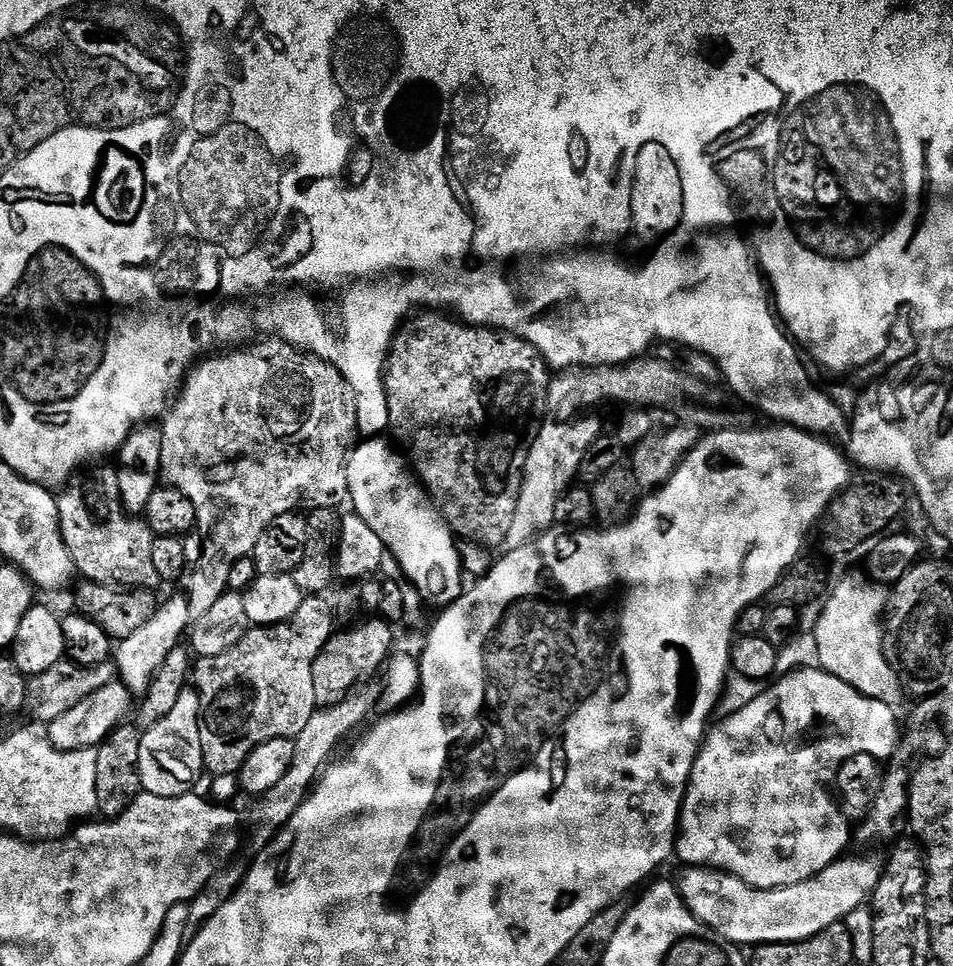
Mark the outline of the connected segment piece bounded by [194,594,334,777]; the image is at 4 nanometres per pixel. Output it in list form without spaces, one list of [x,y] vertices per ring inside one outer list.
[[[320,594],[305,595],[302,606],[281,624],[252,626],[230,650],[213,656],[202,656],[194,664],[194,687],[200,693],[200,733],[205,769],[216,776],[235,777],[250,758],[254,746],[270,742],[270,738],[291,740],[318,710],[314,698],[314,662],[334,631],[334,608]]]

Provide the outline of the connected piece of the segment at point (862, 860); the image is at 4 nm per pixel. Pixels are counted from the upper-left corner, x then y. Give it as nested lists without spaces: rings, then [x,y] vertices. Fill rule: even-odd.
[[[856,856],[853,860],[841,858],[835,860],[826,870],[819,872],[806,882],[798,882],[794,886],[762,890],[734,878],[729,872],[717,872],[714,868],[688,866],[683,869],[678,891],[680,901],[710,930],[722,937],[729,944],[759,946],[761,944],[793,944],[799,940],[810,938],[830,926],[847,921],[854,910],[865,907],[872,899],[872,892],[878,886],[882,871],[882,860],[876,856]]]

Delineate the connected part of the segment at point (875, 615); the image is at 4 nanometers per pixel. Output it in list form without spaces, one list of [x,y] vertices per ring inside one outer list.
[[[844,580],[831,592],[832,589],[827,593],[823,601],[824,609],[816,620],[819,667],[866,698],[900,706],[906,697],[906,690],[900,684],[898,674],[892,669],[892,661],[884,650],[886,613],[890,608],[889,589],[883,584],[859,584],[856,580]]]

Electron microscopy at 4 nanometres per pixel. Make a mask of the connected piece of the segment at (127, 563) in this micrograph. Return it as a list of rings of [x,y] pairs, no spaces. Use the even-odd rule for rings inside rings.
[[[110,466],[97,472],[83,472],[59,493],[56,501],[62,538],[66,542],[66,550],[70,550],[70,558],[74,558],[77,573],[93,584],[159,589],[162,582],[158,578],[158,570],[154,570],[151,560],[154,554],[150,551],[156,536],[143,519],[124,508],[116,468]]]

